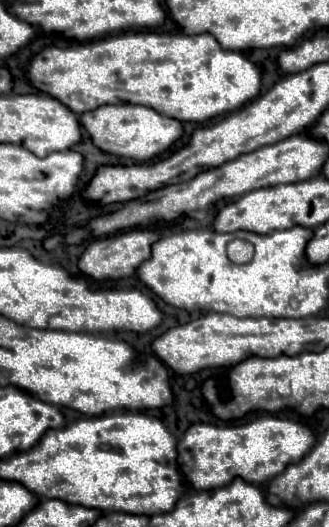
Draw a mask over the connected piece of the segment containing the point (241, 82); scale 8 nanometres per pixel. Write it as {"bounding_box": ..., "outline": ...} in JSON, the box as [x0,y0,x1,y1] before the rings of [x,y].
{"bounding_box":[29,31,261,123],"outline":[[[129,31],[65,49],[47,46],[29,61],[29,83],[67,105],[73,113],[85,113],[101,105],[135,103],[155,107],[179,121],[201,123],[221,113],[235,111],[261,89],[261,69],[241,53],[223,51],[215,37],[180,33]]]}

